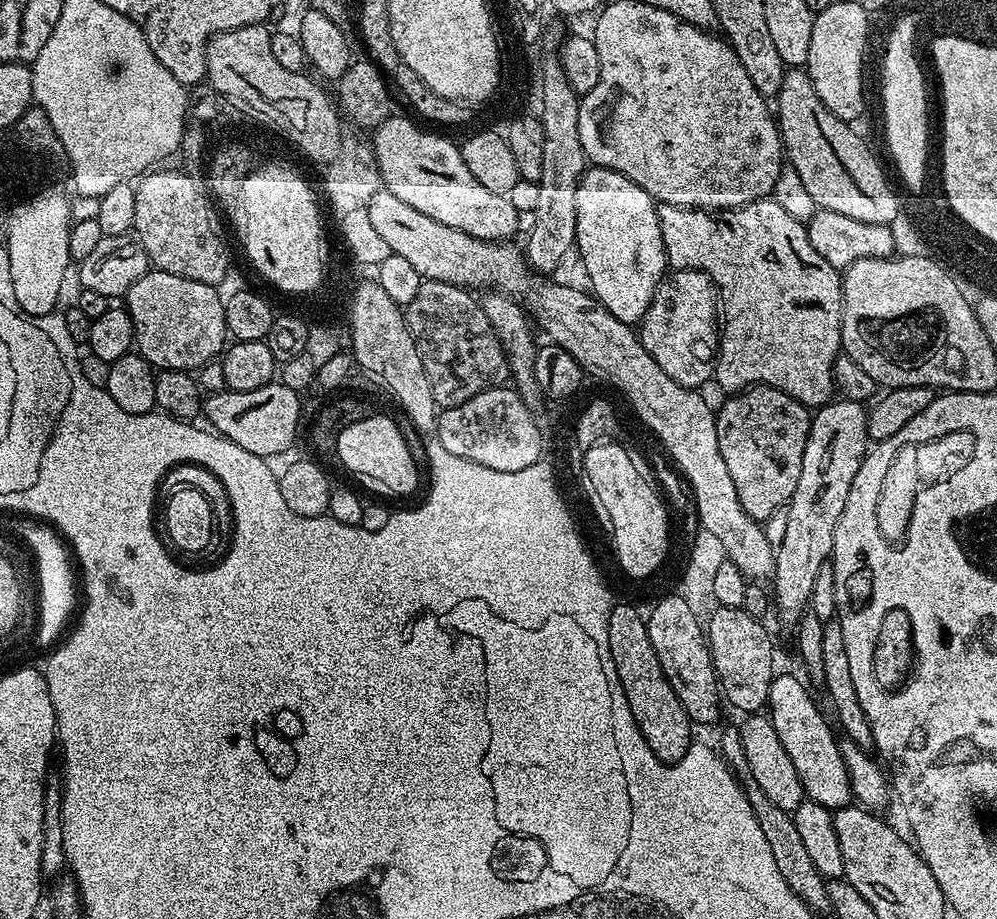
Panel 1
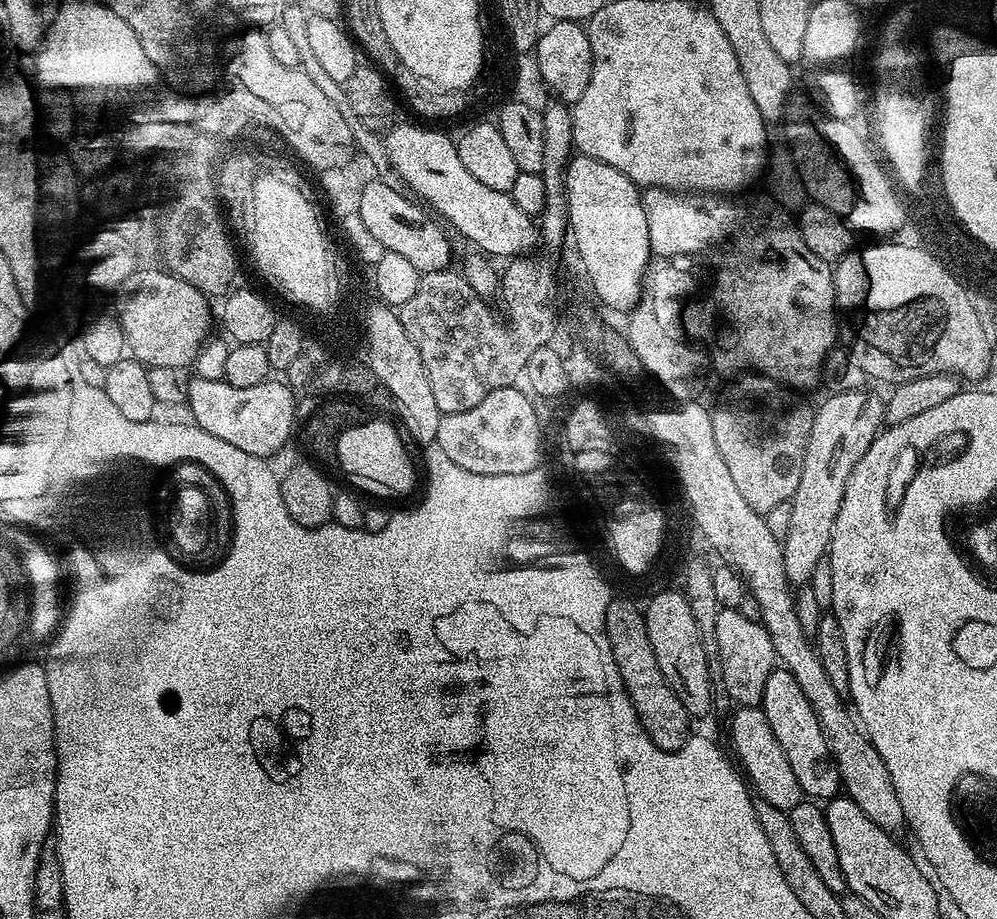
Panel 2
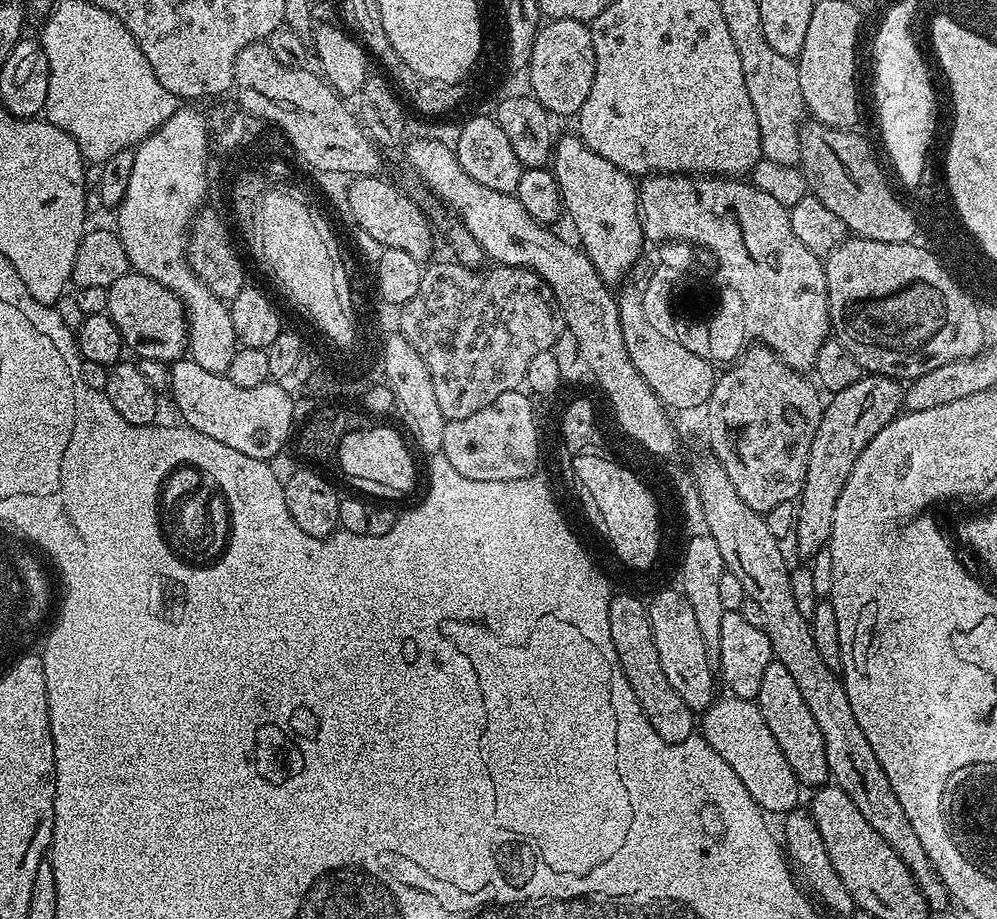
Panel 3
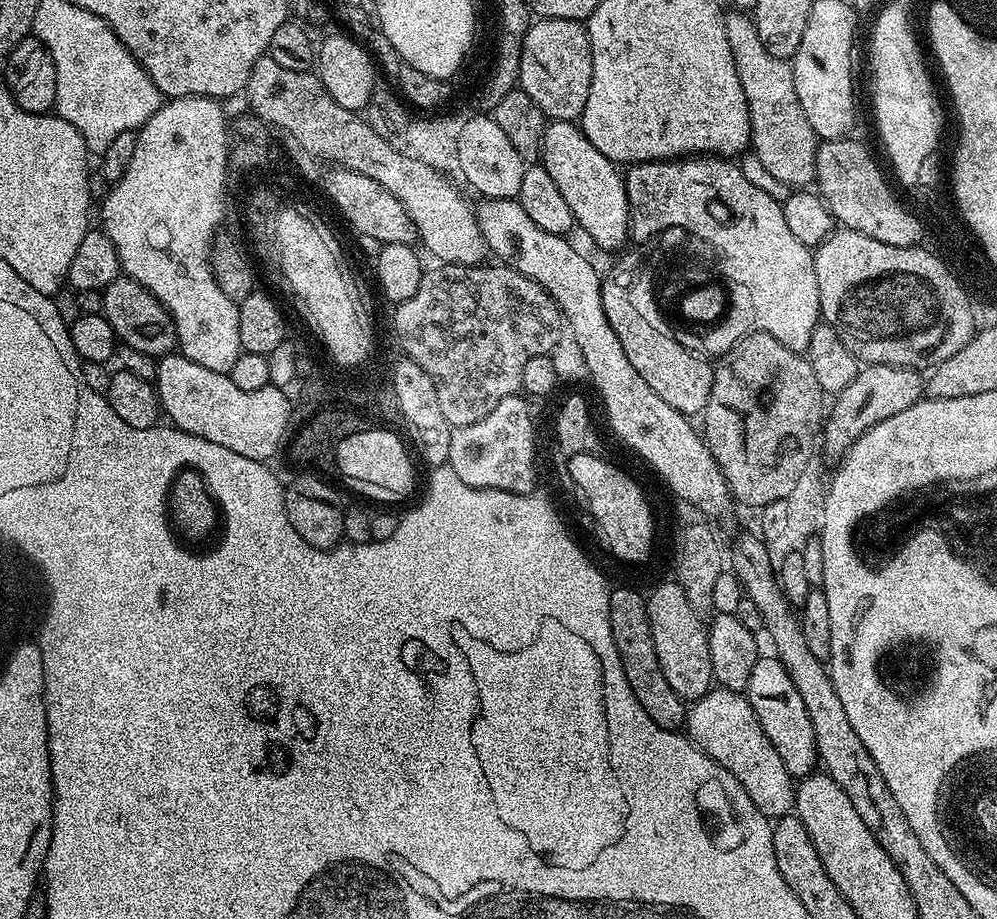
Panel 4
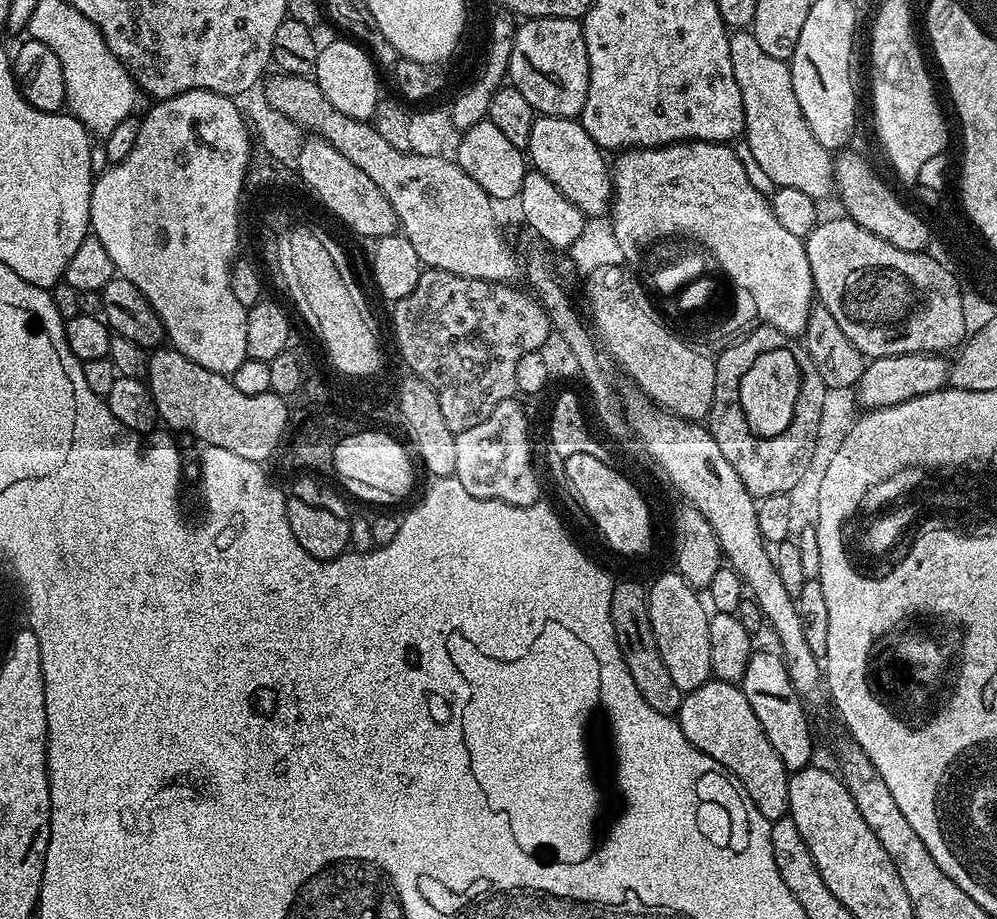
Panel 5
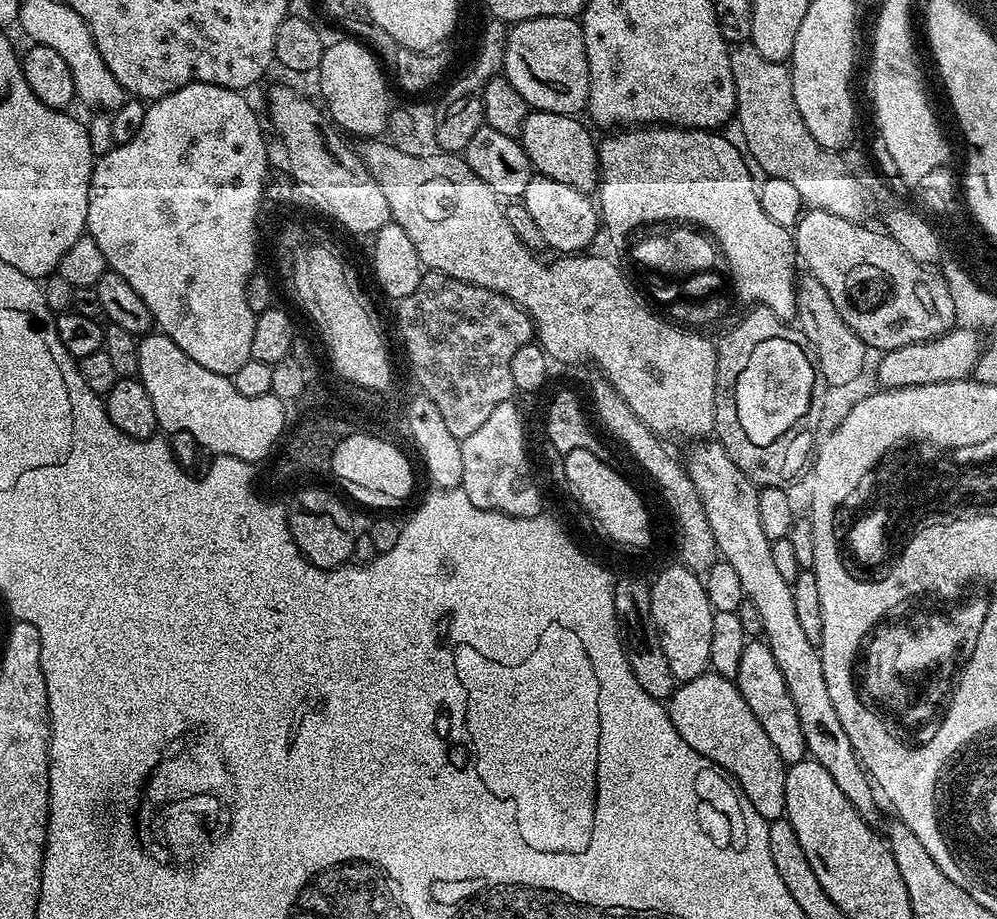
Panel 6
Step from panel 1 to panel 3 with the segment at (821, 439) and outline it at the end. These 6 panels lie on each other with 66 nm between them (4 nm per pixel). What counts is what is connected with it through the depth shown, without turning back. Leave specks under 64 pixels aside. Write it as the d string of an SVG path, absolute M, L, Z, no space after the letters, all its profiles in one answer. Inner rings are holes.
M864 374L861 375L858 382L854 382L854 386L846 386L846 390L831 393L829 400L832 401L827 401L818 426L818 434L814 434L814 442L810 446L804 488L798 497L796 510L796 552L799 555L804 555L805 558L815 556L827 545L834 522L834 506L838 504L838 498L842 494L842 486L846 486L846 478L850 478L850 470L854 470L854 462L858 462L862 450L866 450L866 446L891 420L901 415L904 388L901 381L892 380L888 376Z

